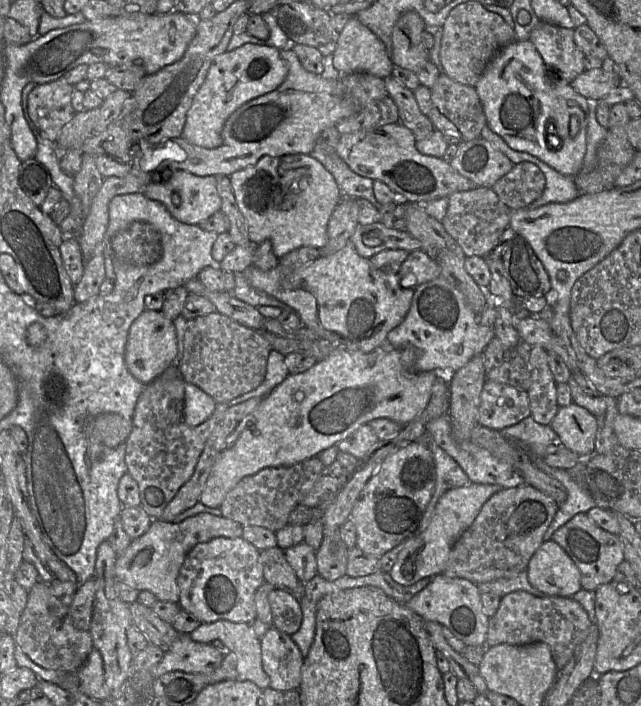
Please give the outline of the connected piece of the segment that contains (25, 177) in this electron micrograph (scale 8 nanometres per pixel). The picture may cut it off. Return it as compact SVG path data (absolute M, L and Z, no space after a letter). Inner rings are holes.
M35 158L21 162L19 184L36 206L41 206L53 185L48 170Z

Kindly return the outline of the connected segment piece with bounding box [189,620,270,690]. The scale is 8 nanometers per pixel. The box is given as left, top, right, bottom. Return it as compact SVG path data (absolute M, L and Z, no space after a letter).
M228 620L200 623L189 635L201 643L220 640L237 657L238 680L251 681L262 690L270 687L269 676L262 667L261 641L249 623Z

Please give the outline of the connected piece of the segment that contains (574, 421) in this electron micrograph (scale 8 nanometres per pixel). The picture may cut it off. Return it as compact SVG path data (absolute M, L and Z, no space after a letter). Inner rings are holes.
M575 403L560 407L550 427L560 442L581 458L594 454L597 417L587 409Z

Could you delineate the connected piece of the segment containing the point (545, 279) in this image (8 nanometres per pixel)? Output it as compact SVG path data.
M515 234L505 242L501 261L517 298L544 296L552 289L546 269L522 236Z

